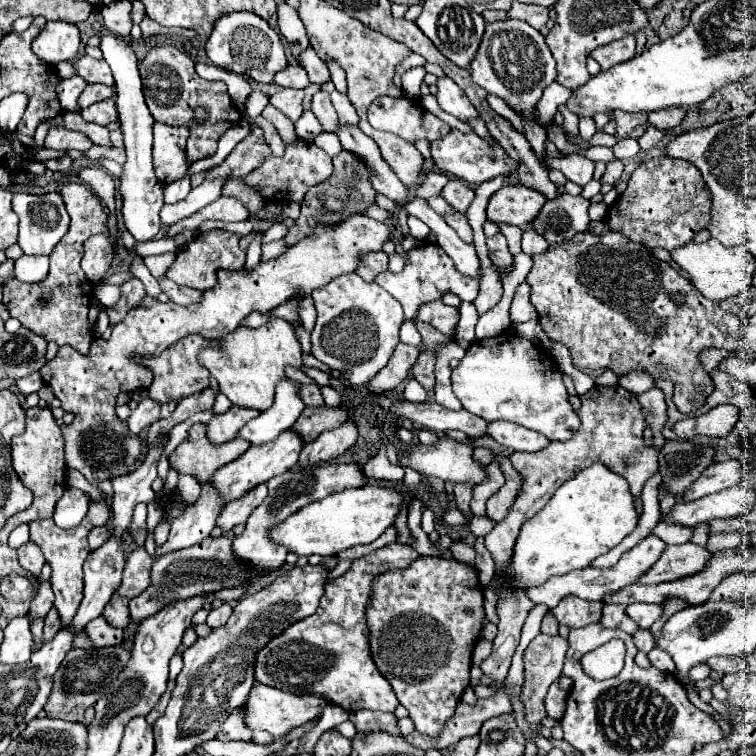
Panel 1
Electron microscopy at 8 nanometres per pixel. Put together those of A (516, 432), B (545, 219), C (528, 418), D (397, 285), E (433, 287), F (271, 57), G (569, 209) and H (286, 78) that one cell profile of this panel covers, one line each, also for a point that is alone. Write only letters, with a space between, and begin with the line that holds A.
A
B G
C
D E
F
H

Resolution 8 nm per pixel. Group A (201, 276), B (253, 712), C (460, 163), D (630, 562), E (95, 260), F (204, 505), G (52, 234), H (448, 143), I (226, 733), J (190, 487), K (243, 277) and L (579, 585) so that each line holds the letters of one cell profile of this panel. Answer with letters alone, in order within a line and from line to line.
A
B
C H
D L
E
F
G
I
J
K

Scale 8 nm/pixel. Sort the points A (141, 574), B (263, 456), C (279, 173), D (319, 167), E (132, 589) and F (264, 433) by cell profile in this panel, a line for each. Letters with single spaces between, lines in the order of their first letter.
A E
B
C D
F

